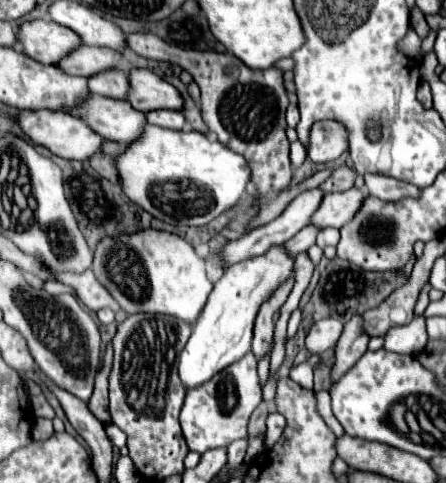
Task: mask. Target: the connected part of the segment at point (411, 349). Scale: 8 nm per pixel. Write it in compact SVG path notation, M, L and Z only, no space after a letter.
M419 315L415 317L409 325L405 327L393 327L385 335L385 349L395 351L395 353L405 353L405 355L417 355L425 349L427 345L427 331L425 331L425 317Z

